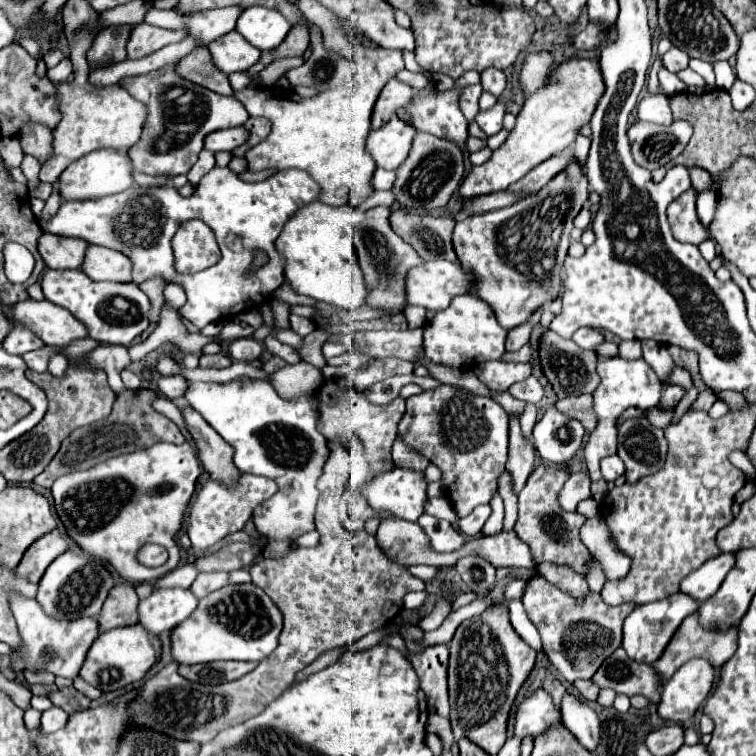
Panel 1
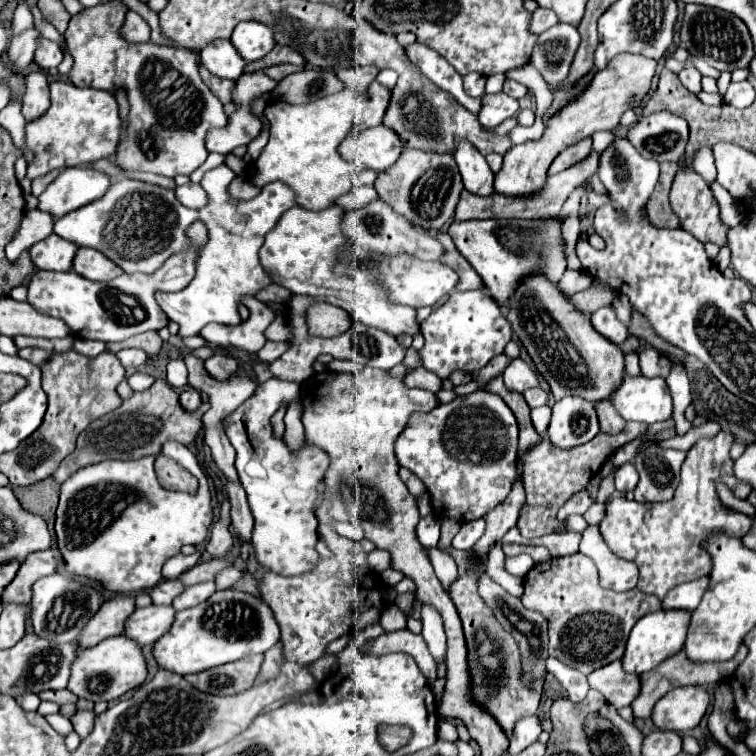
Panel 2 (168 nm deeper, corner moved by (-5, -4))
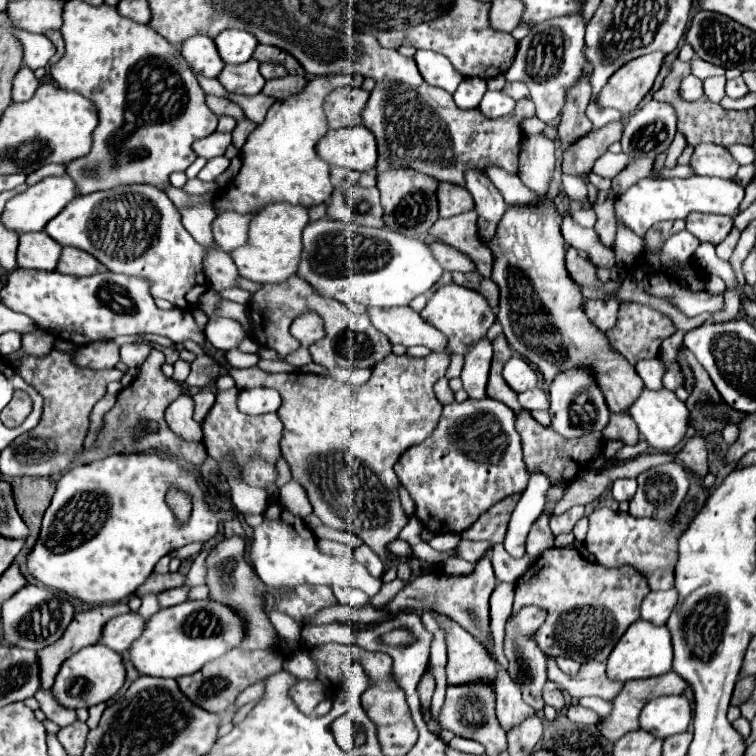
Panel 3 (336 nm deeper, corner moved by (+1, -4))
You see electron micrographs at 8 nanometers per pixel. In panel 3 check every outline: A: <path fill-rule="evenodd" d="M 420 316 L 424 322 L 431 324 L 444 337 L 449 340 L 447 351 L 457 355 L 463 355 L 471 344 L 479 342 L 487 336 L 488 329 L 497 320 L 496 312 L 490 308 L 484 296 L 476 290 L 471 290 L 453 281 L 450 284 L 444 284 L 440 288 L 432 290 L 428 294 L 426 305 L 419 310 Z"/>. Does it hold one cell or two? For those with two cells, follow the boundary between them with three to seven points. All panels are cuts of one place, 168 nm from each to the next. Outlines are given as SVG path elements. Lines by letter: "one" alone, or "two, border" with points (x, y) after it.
A: one

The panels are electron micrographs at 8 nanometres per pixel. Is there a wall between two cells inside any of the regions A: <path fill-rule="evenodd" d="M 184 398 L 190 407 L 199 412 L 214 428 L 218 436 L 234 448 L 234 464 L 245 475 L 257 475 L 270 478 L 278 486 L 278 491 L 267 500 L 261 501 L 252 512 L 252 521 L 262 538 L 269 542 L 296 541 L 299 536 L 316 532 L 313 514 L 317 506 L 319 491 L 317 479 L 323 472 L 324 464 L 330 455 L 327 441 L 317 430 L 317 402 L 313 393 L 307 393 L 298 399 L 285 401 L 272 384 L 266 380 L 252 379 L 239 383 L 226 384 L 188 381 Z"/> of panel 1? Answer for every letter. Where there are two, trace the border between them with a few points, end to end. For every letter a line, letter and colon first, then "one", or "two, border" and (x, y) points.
A: one

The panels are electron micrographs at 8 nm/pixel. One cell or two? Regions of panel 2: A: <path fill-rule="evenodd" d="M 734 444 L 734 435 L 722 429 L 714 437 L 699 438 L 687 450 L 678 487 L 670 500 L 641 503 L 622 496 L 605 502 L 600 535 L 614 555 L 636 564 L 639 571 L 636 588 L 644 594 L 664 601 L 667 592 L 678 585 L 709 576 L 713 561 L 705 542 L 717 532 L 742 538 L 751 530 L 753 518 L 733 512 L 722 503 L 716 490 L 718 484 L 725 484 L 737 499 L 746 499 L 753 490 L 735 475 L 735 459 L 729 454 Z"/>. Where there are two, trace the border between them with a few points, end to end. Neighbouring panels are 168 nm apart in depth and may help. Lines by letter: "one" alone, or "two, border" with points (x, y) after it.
A: one

